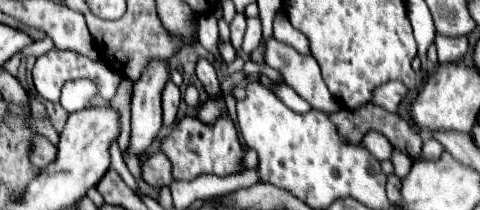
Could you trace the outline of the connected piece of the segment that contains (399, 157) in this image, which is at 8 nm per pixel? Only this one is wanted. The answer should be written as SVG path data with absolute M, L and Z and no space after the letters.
M395 150L395 152L393 152L393 158L391 158L391 162L393 162L393 166L395 166L395 174L397 174L397 176L399 176L399 180L401 180L401 182L403 182L403 180L405 180L405 176L407 176L407 172L409 172L409 168L411 168L411 164L413 164L413 162L411 162L411 160L409 160L409 158L407 158L407 156L403 156L403 154L401 154L401 152L397 152L397 150Z

